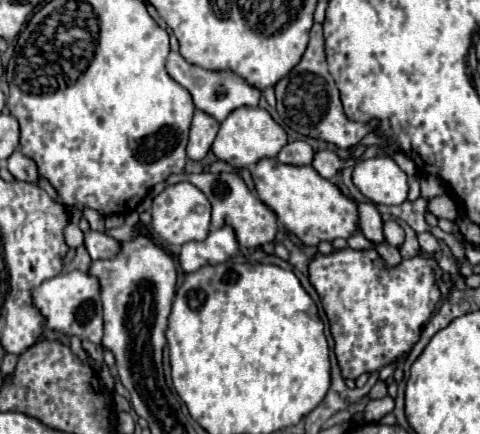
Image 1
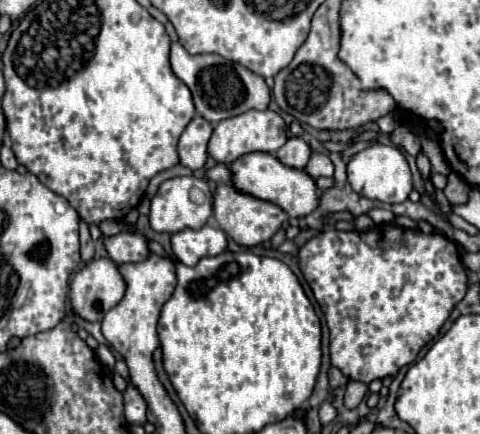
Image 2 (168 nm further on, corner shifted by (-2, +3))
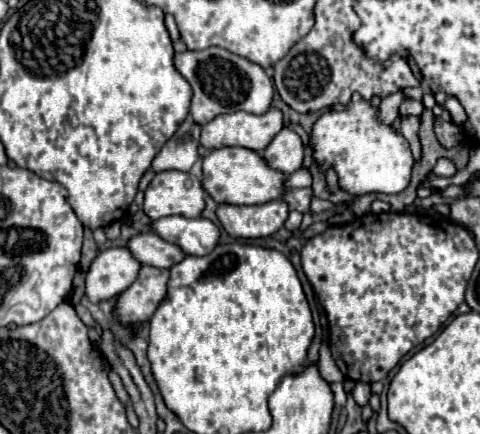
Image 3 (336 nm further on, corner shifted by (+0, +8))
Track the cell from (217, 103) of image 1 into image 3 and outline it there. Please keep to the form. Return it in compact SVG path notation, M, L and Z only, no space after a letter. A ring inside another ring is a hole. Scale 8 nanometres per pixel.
M206 48L200 52L188 50L182 54L176 54L174 64L176 64L176 70L190 82L194 90L190 114L200 126L210 122L218 114L228 114L236 110L244 110L250 114L264 114L272 104L274 84L266 76L264 68L224 48Z

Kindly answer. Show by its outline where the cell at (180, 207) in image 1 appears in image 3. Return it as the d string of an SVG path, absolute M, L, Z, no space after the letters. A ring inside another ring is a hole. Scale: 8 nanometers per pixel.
M158 172L144 192L142 208L152 220L174 214L198 218L204 210L204 188L200 180L188 172Z

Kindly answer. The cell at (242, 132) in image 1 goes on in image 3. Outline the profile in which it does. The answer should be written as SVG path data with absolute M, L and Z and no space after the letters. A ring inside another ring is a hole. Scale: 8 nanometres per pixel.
M270 108L260 116L248 112L220 114L202 126L200 144L206 150L222 146L242 146L254 152L262 152L280 130L282 112L278 108Z

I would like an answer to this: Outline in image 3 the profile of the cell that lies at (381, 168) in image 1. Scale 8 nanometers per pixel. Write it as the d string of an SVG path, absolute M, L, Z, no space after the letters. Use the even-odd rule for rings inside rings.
M352 94L344 110L328 110L312 124L308 144L314 164L320 168L320 172L334 168L340 188L352 196L370 192L398 194L410 184L414 166L410 144L400 132L394 130L394 126L382 124L378 118L380 110L374 108L370 100Z

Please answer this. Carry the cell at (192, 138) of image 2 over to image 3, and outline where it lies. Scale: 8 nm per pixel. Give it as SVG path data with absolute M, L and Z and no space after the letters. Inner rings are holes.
M188 116L180 124L176 134L154 156L152 170L154 172L164 172L164 170L188 172L198 160L198 138L200 138L200 126L192 120L192 116Z

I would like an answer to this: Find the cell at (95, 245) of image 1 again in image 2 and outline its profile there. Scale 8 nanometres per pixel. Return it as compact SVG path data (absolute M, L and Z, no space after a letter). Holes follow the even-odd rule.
M118 233L104 237L104 249L114 263L136 263L148 255L146 237L140 233Z

